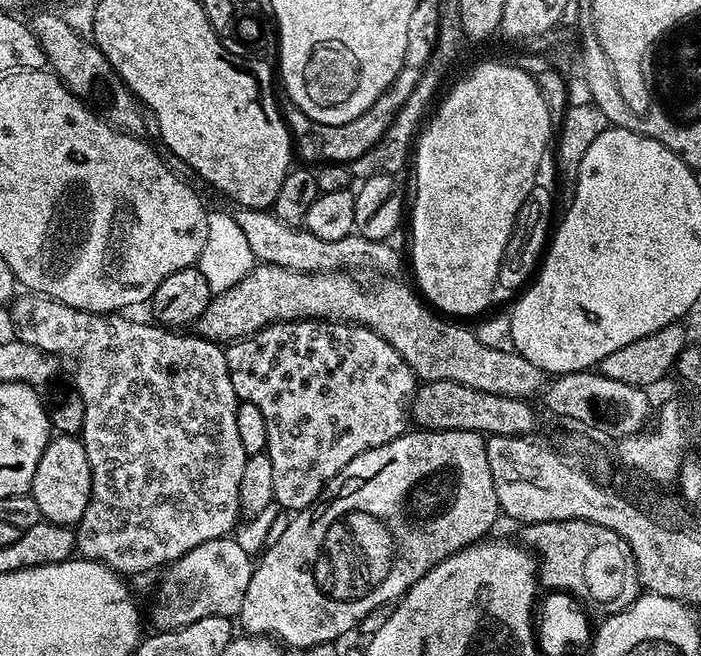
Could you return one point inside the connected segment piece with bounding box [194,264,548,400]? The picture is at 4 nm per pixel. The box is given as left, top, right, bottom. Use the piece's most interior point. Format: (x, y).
(437, 350)

